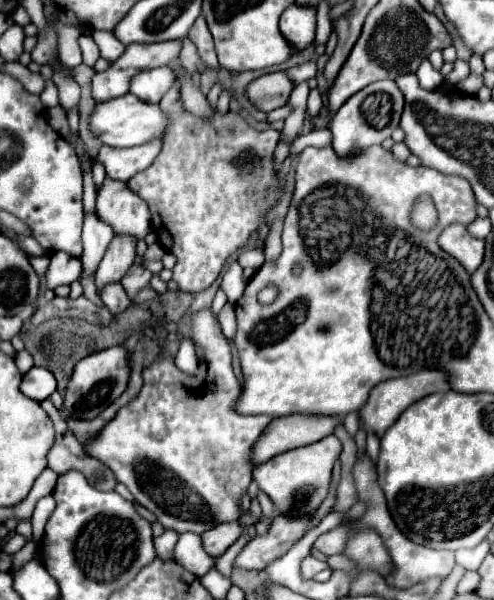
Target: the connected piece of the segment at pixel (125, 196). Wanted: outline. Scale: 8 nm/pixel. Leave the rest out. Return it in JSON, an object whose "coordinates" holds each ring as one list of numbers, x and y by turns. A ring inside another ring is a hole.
{"coordinates":[[106,177,98,191,96,215,100,221,108,223,116,235,132,235,136,241,150,233,150,209,134,195,122,181,112,181]]}

